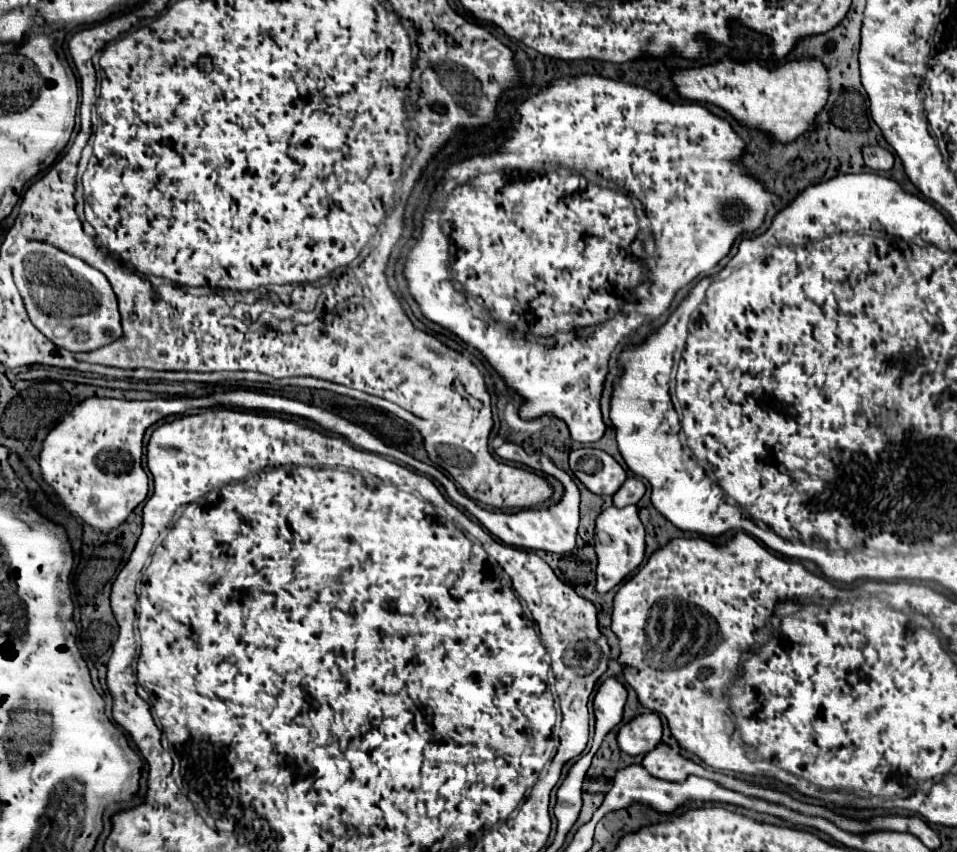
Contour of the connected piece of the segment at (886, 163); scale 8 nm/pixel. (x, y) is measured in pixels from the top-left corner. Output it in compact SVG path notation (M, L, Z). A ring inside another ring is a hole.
M864 146L862 156L864 164L872 170L890 170L894 164L894 156L880 146Z

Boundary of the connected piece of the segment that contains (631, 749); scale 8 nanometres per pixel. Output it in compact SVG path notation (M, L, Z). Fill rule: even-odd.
M648 712L624 724L618 732L618 746L628 756L648 754L662 738L662 722L658 714Z

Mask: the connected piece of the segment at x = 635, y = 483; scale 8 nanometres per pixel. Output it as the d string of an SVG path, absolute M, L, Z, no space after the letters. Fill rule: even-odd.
M628 478L622 486L620 486L620 490L614 494L614 506L616 508L624 508L624 506L628 506L628 504L638 504L638 500L644 496L644 492L646 492L646 486L642 484L642 480L638 480L638 478Z

